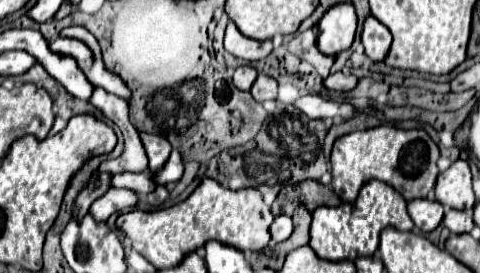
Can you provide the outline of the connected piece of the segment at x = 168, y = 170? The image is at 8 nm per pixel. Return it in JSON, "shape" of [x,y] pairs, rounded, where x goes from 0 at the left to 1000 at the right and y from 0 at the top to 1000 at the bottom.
{"shape":[[[369,546],[356,553],[356,575],[352,590],[340,604],[340,619],[323,641],[323,663],[344,678],[344,670],[356,670],[356,663],[373,663],[381,641],[381,590],[377,590],[377,568]]]}

